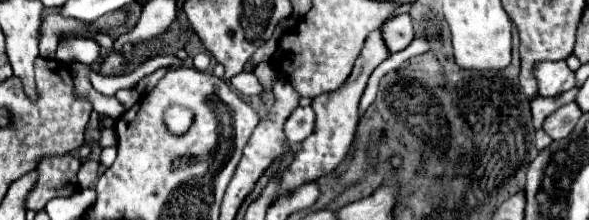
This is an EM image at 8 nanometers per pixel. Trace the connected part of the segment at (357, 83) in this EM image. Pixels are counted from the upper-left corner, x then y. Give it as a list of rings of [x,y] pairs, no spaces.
[[[380,27],[376,31],[372,31],[368,35],[368,39],[364,41],[362,53],[356,59],[354,71],[350,73],[348,81],[344,83],[342,89],[338,89],[336,93],[330,95],[320,95],[314,99],[312,109],[316,111],[316,129],[314,133],[304,139],[304,143],[300,145],[300,149],[294,153],[292,161],[284,167],[282,171],[282,181],[280,181],[280,191],[276,191],[276,195],[272,197],[272,203],[276,203],[276,199],[280,199],[280,195],[286,195],[288,191],[292,191],[292,187],[300,187],[300,183],[310,183],[310,181],[318,181],[320,177],[332,173],[342,159],[346,157],[352,137],[356,133],[356,123],[358,123],[358,103],[360,97],[364,93],[364,87],[368,83],[368,77],[372,75],[372,71],[384,61],[388,59],[390,51],[384,43],[384,39],[380,37]]]

